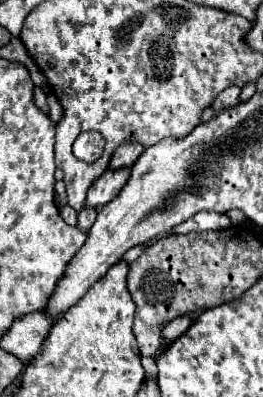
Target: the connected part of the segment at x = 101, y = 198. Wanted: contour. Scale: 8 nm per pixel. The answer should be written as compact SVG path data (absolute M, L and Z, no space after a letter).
M119 169L119 171L105 171L99 179L93 181L93 185L87 191L87 199L85 199L85 207L93 207L93 209L101 209L103 205L107 205L113 197L117 197L117 193L121 191L121 187L125 185L125 181L129 179L131 169Z

